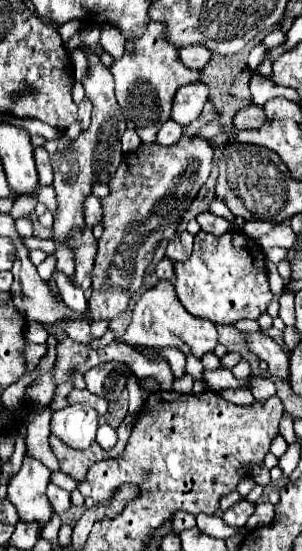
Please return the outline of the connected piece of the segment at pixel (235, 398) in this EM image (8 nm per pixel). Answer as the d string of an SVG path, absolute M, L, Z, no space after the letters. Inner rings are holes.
M226 388L226 390L222 390L220 392L220 396L224 396L228 402L234 402L234 404L252 404L254 402L254 396L252 396L252 392L248 392L248 390L230 390L230 388Z

